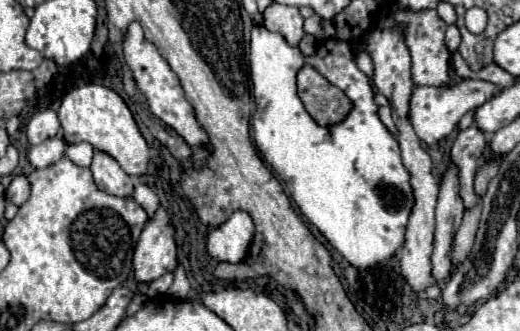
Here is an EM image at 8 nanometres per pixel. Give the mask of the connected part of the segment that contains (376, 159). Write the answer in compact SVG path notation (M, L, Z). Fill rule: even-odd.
M255 25L255 27L251 29L251 51L249 51L249 61L251 61L251 63L249 63L249 69L251 69L253 97L255 97L255 115L253 115L253 119L251 119L251 127L253 127L255 145L257 145L257 149L259 149L259 153L261 153L261 157L263 157L263 161L269 163L269 165L273 167L273 171L277 173L277 177L287 185L287 189L289 189L289 193L291 193L291 199L297 203L297 207L301 209L301 213L321 231L321 235L329 241L329 245L331 245L333 249L337 249L353 267L357 267L357 269L367 269L367 267L373 267L373 265L377 265L377 263L383 263L383 261L391 259L391 257L395 255L395 251L403 245L403 239L405 239L407 217L409 217L411 207L413 207L413 189L411 189L411 185L409 185L409 173L405 171L405 167L403 167L403 163L401 163L399 145L397 145L395 137L389 133L389 129L387 129L387 127L381 123L381 119L379 119L379 113L377 113L379 107L377 107L377 103L375 103L375 99L373 99L373 97L375 97L373 85L371 85L369 77L367 77L367 75L357 67L357 63L355 63L355 51L353 51L353 47L351 47L349 43L345 43L345 41L339 41L339 39L323 39L323 41L317 43L315 53L309 57L309 55L303 55L299 47L289 45L289 43L283 39L283 35L273 33L273 31L267 31L263 25ZM307 63L313 65L323 77L331 77L331 83L337 85L337 87L341 87L341 91L345 91L345 95L351 99L353 109L349 111L349 115L347 115L341 123L331 125L331 127L321 127L321 125L317 125L317 123L309 117L309 113L305 111L305 107L303 107L303 103L301 103L301 99L299 99L299 95L297 95L295 77L297 77L297 71L299 71L303 65L307 65Z

